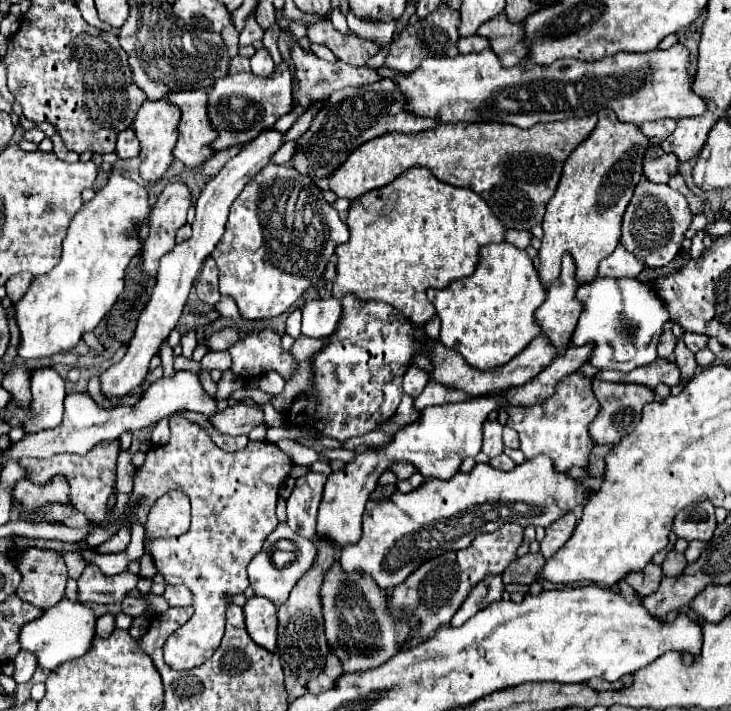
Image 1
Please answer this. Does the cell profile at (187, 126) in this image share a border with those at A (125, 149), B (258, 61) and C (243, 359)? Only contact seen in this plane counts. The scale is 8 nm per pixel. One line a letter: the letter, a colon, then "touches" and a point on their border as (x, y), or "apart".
A: apart
B: apart
C: apart

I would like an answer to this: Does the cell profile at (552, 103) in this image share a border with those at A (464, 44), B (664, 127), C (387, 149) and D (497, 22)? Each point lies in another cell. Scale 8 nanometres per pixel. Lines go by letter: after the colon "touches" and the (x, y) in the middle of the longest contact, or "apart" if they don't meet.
A: touches (475, 52)
B: touches (657, 119)
C: touches (516, 125)
D: touches (502, 60)

